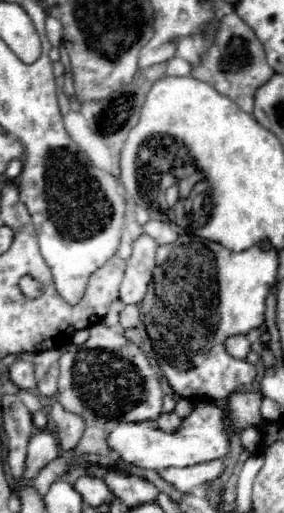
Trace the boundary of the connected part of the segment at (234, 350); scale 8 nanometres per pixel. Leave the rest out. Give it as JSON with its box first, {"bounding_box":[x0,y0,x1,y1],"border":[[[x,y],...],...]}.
{"bounding_box":[226,336,250,360],"border":[[[230,336],[226,338],[226,352],[238,360],[244,360],[246,354],[250,350],[250,342],[246,340],[246,336]]]}

